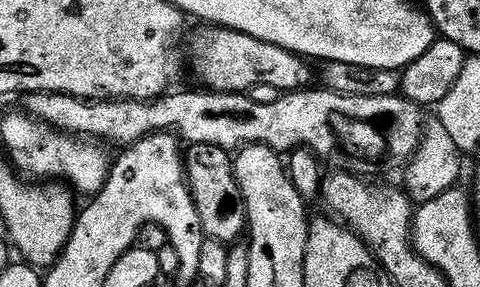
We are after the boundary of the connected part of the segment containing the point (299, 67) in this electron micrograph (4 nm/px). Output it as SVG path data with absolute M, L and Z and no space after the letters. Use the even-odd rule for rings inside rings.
M200 26L200 29L197 30L196 33L193 34L192 37L187 37L186 40L186 60L192 63L192 72L194 75L197 76L198 79L201 80L203 87L205 89L214 91L214 92L243 92L247 93L250 88L253 86L259 86L262 83L266 83L267 85L276 86L278 89L281 90L295 90L298 88L305 87L309 83L308 80L308 68L306 65L305 57L294 53L294 52L287 52L285 48L282 46L278 46L274 42L266 42L262 38L254 38L250 34L246 34L245 32L239 32L238 30L234 30L233 28L222 28L219 26Z

